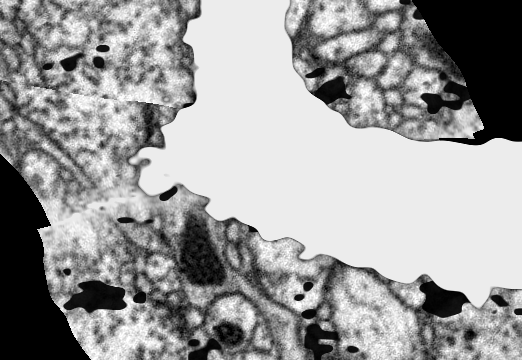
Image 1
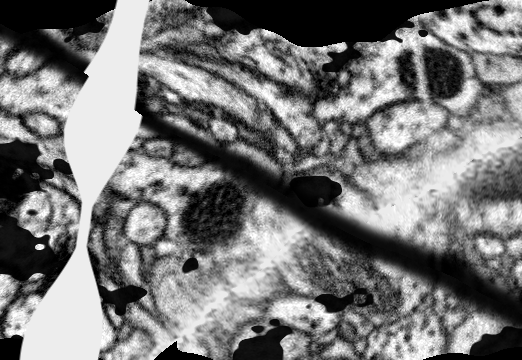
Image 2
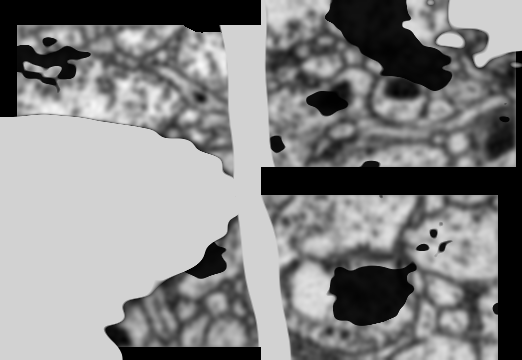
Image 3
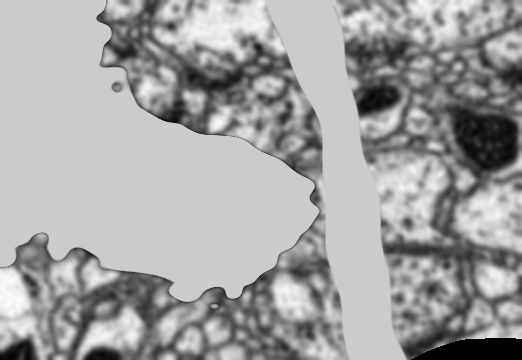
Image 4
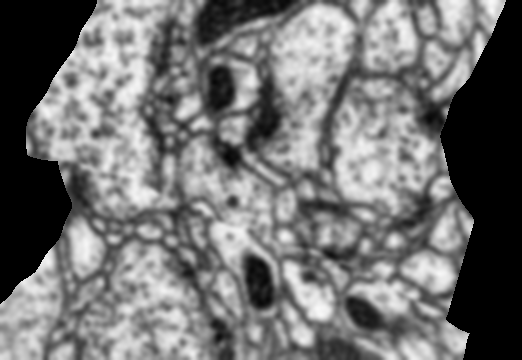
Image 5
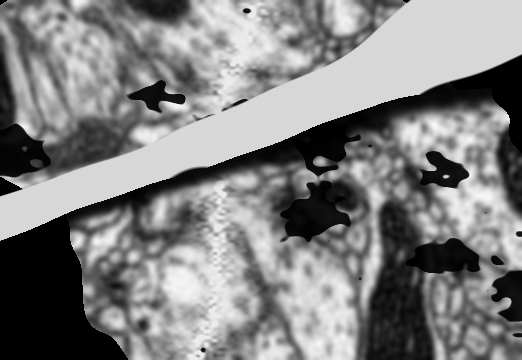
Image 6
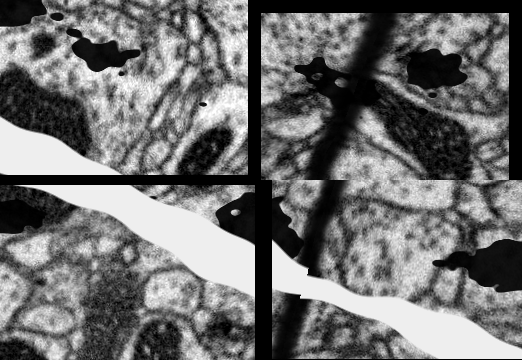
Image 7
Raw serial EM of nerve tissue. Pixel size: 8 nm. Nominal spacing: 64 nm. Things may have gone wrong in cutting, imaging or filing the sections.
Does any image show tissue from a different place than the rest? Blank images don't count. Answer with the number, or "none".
2

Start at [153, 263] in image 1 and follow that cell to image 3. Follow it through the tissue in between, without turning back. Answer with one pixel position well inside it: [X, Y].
[324, 66]

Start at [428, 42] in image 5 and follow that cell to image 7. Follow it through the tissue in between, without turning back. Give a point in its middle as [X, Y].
[410, 351]

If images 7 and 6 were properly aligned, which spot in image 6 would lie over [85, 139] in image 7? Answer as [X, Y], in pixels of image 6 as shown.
[175, 34]

